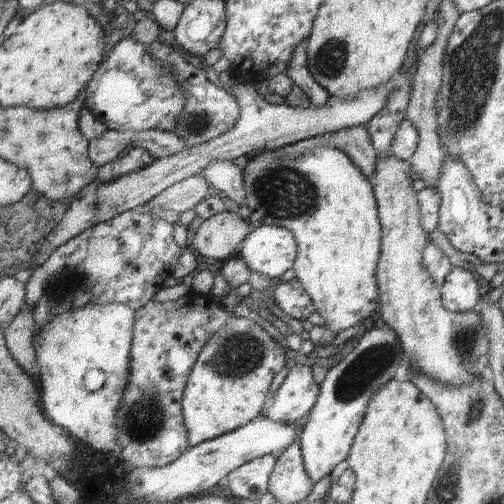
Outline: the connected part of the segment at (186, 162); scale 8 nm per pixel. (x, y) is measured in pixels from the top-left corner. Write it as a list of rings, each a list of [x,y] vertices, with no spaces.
[[[396,77],[376,89],[365,89],[364,92],[356,94],[356,97],[341,99],[337,95],[330,94],[325,104],[313,105],[311,103],[308,107],[299,108],[291,106],[287,102],[282,105],[270,104],[257,92],[253,83],[235,82],[232,86],[232,94],[237,99],[241,112],[240,119],[231,130],[202,145],[176,152],[162,159],[156,159],[149,166],[118,178],[116,181],[96,180],[87,185],[77,197],[73,198],[69,210],[57,228],[54,228],[36,245],[37,252],[42,259],[51,256],[61,245],[67,244],[72,238],[81,235],[87,229],[109,222],[125,211],[135,210],[138,206],[151,201],[152,198],[182,180],[201,175],[202,170],[205,170],[213,161],[219,159],[224,161],[237,160],[239,156],[251,154],[255,150],[264,152],[265,150],[284,149],[299,141],[332,134],[341,129],[367,126],[368,122],[377,117],[385,108],[390,96],[396,90],[397,83]]]

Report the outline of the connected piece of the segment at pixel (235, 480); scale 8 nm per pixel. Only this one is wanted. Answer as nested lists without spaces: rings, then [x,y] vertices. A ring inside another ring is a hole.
[[[276,455],[259,457],[228,474],[228,487],[235,499],[247,498],[259,502],[268,491],[277,461]]]

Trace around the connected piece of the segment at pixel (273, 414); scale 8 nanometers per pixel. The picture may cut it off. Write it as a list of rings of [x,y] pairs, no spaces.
[[[295,362],[289,367],[285,382],[277,389],[272,401],[264,406],[264,418],[292,423],[307,418],[320,396],[320,384],[315,382],[311,364]]]

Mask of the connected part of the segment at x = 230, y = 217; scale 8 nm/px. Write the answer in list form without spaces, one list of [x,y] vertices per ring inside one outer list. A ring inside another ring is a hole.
[[[227,210],[203,221],[192,241],[192,250],[212,264],[224,263],[231,250],[253,230],[245,219]]]

